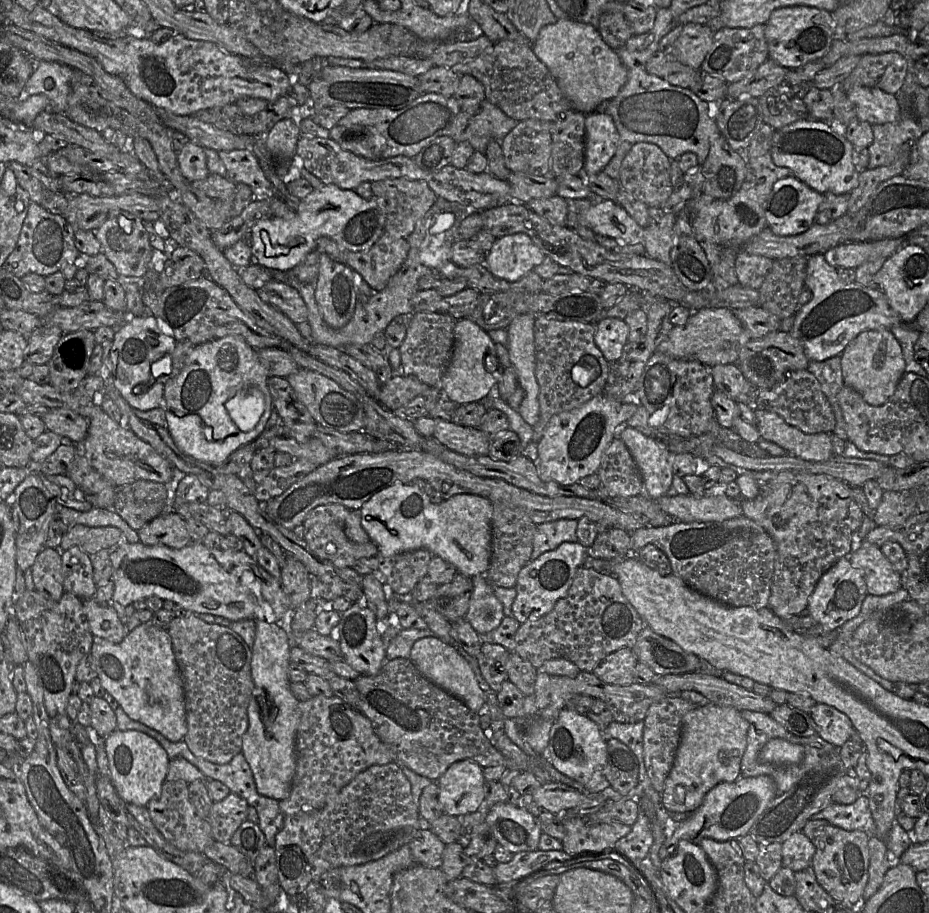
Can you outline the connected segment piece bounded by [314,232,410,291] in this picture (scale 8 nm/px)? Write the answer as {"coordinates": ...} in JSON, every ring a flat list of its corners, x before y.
{"coordinates":[[385,232,370,248,361,252,353,252,339,247,333,240,321,237,317,240,314,250,329,255,333,259,350,267,359,275,373,291,379,291,386,287,390,279,396,274,404,263,409,243,406,238,395,237]]}

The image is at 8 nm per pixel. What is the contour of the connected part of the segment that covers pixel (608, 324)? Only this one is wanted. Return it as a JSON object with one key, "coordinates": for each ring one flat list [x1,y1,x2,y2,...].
{"coordinates":[[603,318,595,324,595,343,609,363,618,360,628,342,629,327,624,319]]}

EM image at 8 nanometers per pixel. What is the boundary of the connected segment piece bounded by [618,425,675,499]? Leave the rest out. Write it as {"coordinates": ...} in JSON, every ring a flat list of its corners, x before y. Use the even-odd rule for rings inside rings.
{"coordinates":[[623,425,619,438,630,451,643,479,644,494,651,499,666,495,674,472,673,453,661,439,644,435,639,430]]}

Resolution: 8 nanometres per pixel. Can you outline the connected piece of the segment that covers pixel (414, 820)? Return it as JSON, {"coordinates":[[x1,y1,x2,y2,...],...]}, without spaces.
{"coordinates":[[397,763,370,766,322,810,285,816,274,846,280,886,290,896,301,894,310,882,329,870,378,860,409,844,423,826,401,767]]}

